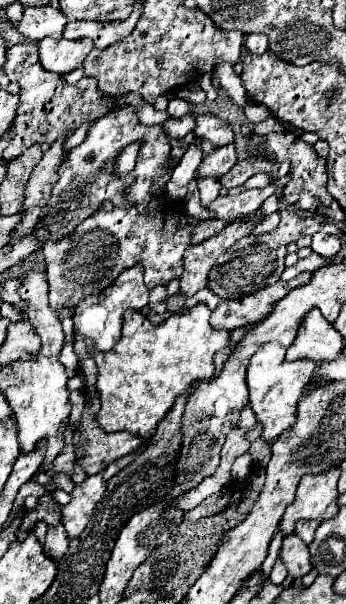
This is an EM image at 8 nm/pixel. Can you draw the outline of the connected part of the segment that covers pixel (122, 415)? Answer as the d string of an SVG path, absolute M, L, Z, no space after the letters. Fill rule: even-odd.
M197 304L191 310L177 312L169 316L161 326L153 326L141 312L129 310L123 316L123 336L109 352L93 352L97 362L97 392L101 396L101 410L97 414L97 422L105 432L119 432L127 430L139 438L149 438L157 424L165 418L171 410L175 398L183 394L191 382L195 380L209 380L215 372L213 354L223 350L229 342L229 332L215 330L209 324L211 310L205 304Z

